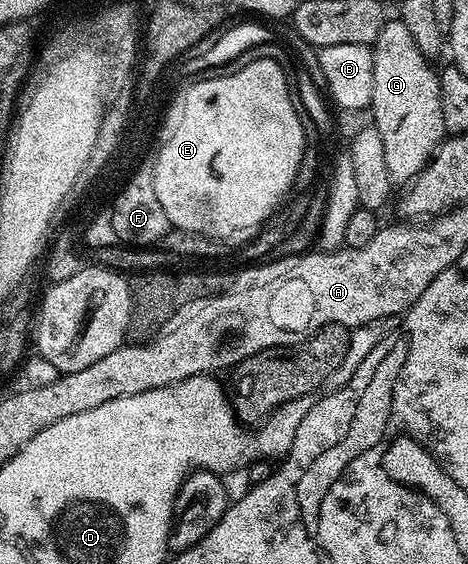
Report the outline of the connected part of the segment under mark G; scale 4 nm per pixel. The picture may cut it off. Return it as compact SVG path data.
M398 19L384 20L375 44L371 46L373 55L373 99L369 106L375 130L381 135L381 143L385 147L385 164L389 167L392 182L409 183L430 163L436 149L445 140L445 130L441 119L441 91L439 90L439 73L432 62L417 47L411 32L405 23Z

